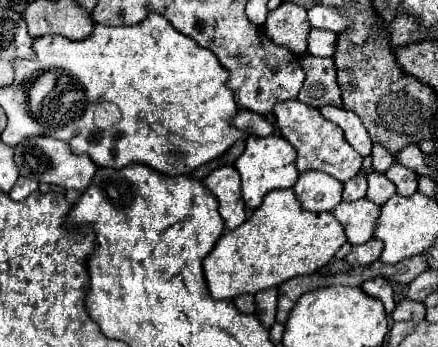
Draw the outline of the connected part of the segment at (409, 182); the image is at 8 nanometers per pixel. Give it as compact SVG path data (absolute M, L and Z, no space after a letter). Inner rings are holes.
M394 162L386 170L386 176L388 176L388 180L392 180L396 184L398 194L402 194L402 196L412 196L418 190L418 178L416 178L416 174L410 168L406 168L406 166L398 164L398 162Z

